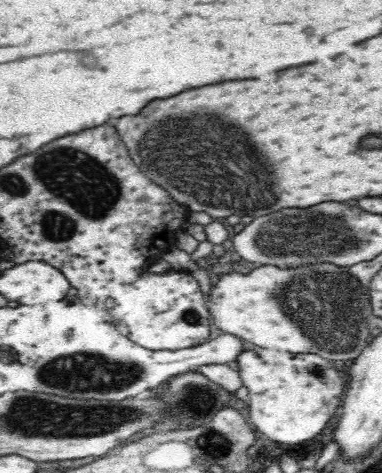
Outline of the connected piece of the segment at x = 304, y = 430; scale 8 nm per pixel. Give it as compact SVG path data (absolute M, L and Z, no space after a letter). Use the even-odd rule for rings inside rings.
M255 347L252 350L243 350L236 360L238 375L242 380L242 389L248 404L247 419L257 430L260 430L266 438L280 444L300 444L306 440L316 438L324 432L332 416L336 414L338 406L342 404L344 396L344 384L338 372L340 366L334 362L328 362L314 354L293 354L289 351L278 351Z

